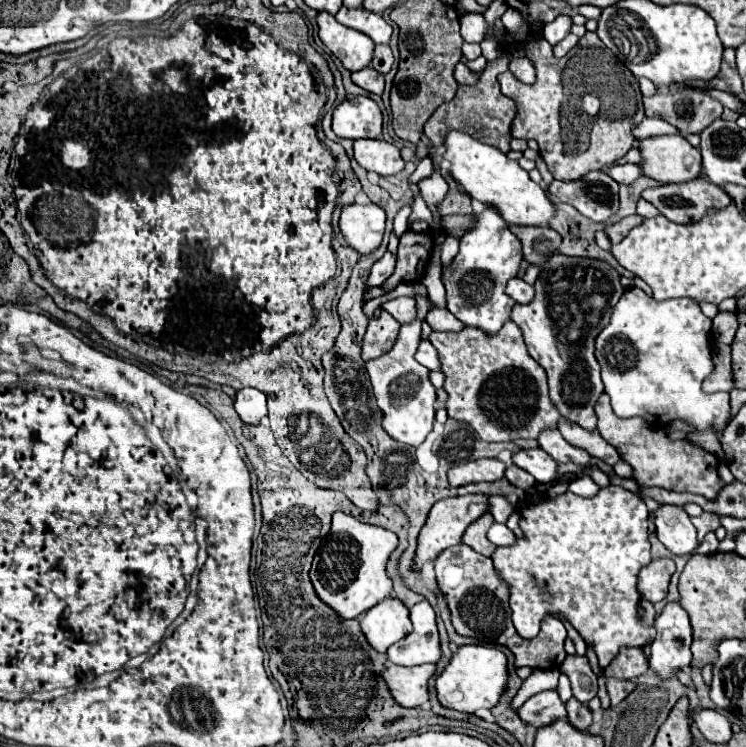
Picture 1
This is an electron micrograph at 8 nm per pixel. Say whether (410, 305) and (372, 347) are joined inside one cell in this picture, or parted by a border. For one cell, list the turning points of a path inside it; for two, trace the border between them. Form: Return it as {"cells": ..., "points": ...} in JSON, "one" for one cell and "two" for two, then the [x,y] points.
{"cells":"two","points":[[382,308],[386,309],[401,325]]}

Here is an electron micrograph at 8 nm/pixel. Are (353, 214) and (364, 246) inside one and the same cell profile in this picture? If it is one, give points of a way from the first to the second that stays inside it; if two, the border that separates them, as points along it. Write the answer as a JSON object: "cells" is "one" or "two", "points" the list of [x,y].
{"cells":"one","points":[[363,246]]}

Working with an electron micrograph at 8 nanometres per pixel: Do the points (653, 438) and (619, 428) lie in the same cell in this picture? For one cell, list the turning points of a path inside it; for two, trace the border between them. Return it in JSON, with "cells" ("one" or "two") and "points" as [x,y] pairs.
{"cells":"one","points":[[636,430]]}

